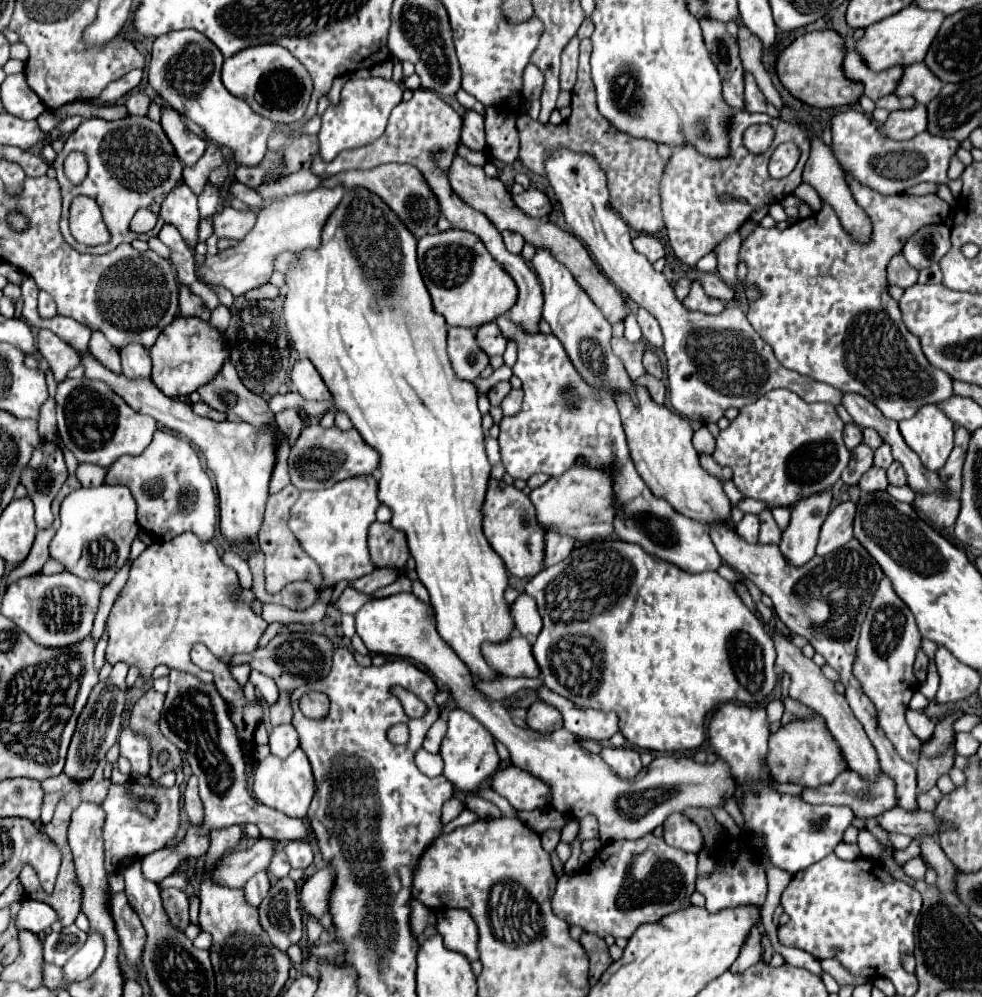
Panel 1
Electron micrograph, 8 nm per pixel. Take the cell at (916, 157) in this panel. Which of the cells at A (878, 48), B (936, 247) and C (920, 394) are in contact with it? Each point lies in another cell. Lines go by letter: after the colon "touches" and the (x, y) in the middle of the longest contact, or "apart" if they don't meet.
A: apart
B: apart
C: touches (871, 187)

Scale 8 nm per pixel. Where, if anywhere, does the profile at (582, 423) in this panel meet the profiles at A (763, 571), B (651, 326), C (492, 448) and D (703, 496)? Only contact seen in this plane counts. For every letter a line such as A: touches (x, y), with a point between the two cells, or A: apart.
A: touches (713, 544)
B: apart
C: touches (499, 450)
D: touches (643, 478)

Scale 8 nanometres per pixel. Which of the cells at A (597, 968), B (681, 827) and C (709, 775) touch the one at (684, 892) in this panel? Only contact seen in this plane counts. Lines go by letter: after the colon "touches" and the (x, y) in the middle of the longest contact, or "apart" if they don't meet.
A: touches (594, 934)
B: touches (677, 847)
C: touches (627, 839)

